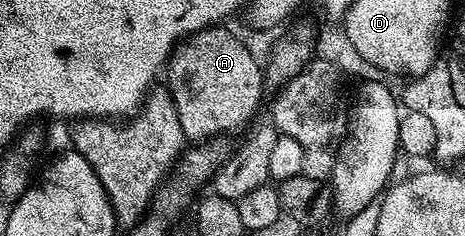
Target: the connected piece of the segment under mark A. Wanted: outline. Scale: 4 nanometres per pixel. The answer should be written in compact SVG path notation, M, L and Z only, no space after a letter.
M211 26L184 38L165 67L165 86L177 108L184 139L195 144L231 136L258 112L263 98L264 67L237 35L223 29L227 28Z

